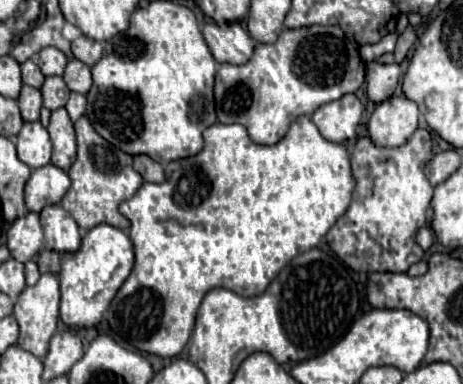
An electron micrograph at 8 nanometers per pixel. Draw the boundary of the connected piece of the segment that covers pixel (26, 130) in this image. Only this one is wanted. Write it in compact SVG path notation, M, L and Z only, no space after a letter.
M25 122L17 134L17 154L31 168L41 168L51 162L51 140L41 122Z

